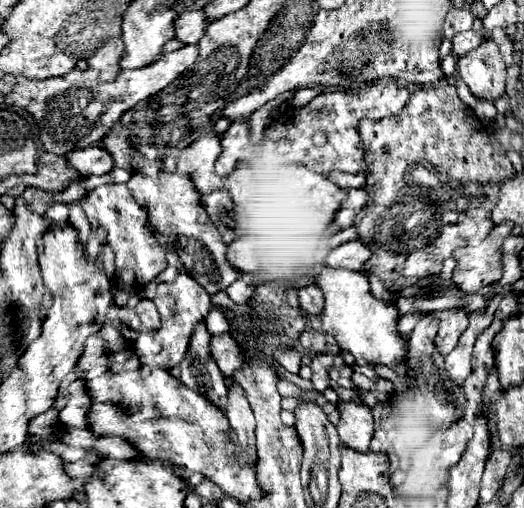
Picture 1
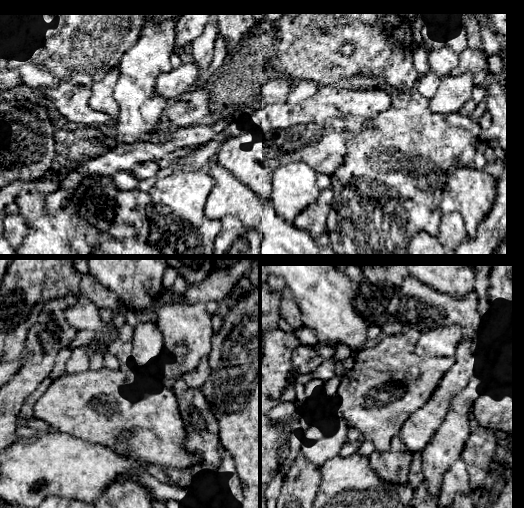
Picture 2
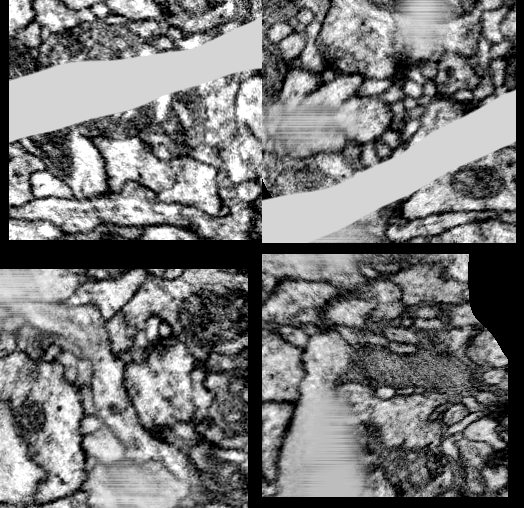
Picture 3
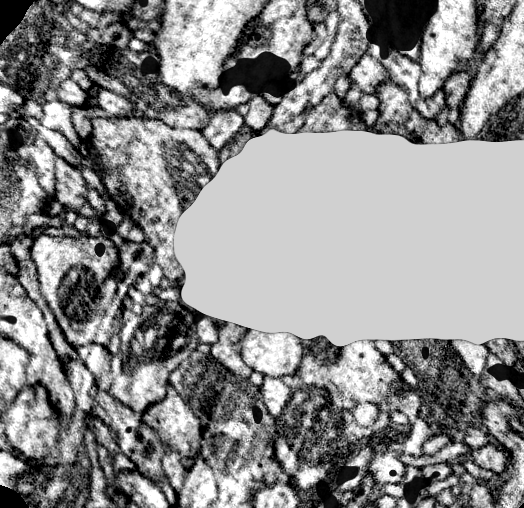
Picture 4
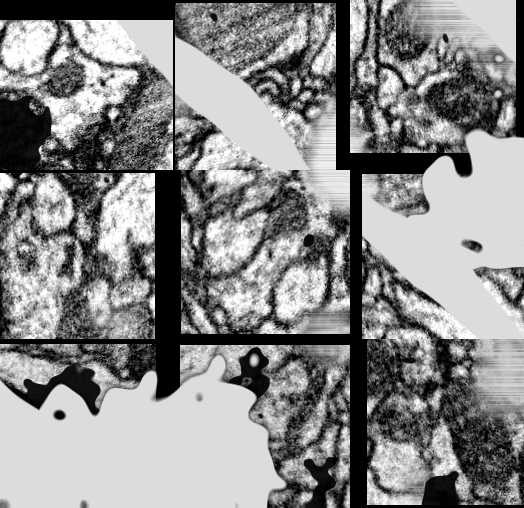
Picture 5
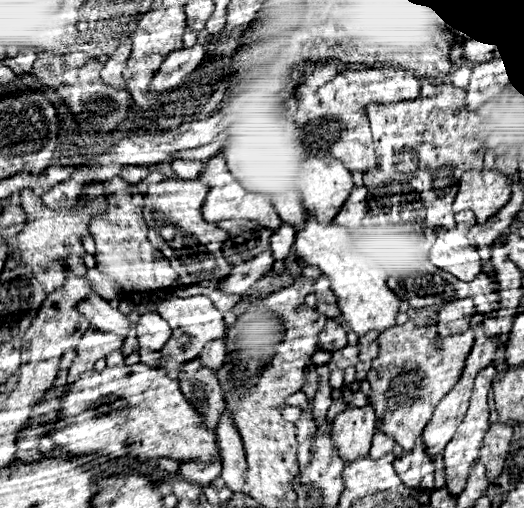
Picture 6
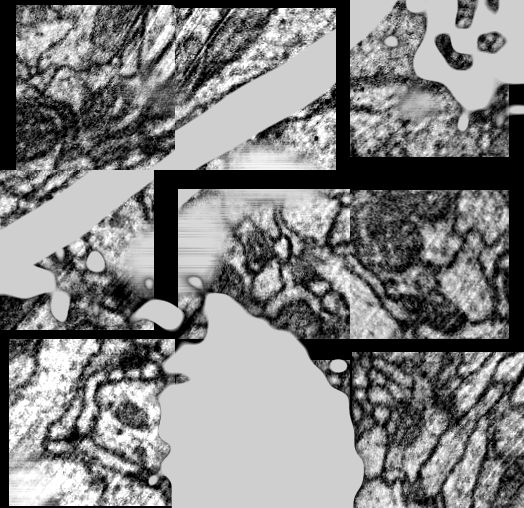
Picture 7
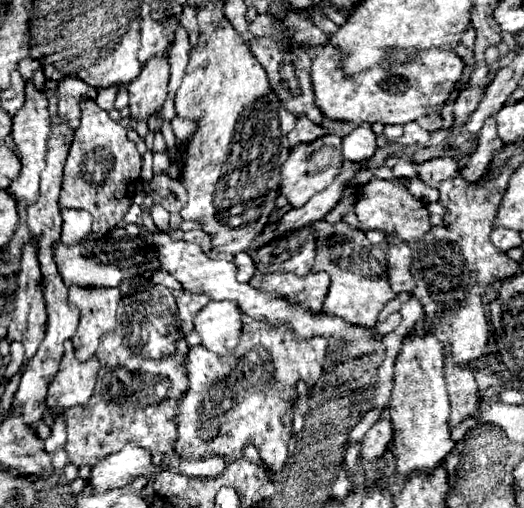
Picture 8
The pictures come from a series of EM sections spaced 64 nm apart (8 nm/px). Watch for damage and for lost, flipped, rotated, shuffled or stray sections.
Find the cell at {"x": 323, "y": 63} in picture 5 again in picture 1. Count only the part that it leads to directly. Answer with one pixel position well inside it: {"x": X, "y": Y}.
{"x": 356, "y": 427}

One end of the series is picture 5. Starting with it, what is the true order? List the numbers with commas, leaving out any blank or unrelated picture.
5, 4, 3, 8, 2, 6, 7, 1

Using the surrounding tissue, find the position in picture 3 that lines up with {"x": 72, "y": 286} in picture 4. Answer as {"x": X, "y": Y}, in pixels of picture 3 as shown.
{"x": 472, "y": 185}

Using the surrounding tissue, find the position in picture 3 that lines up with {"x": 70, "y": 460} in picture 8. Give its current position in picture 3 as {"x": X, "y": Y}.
{"x": 258, "y": 170}

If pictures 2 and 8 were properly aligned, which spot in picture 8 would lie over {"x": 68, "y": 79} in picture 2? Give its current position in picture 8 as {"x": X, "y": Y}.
{"x": 499, "y": 408}

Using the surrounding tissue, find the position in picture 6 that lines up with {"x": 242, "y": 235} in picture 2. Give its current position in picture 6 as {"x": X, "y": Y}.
{"x": 249, "y": 236}

